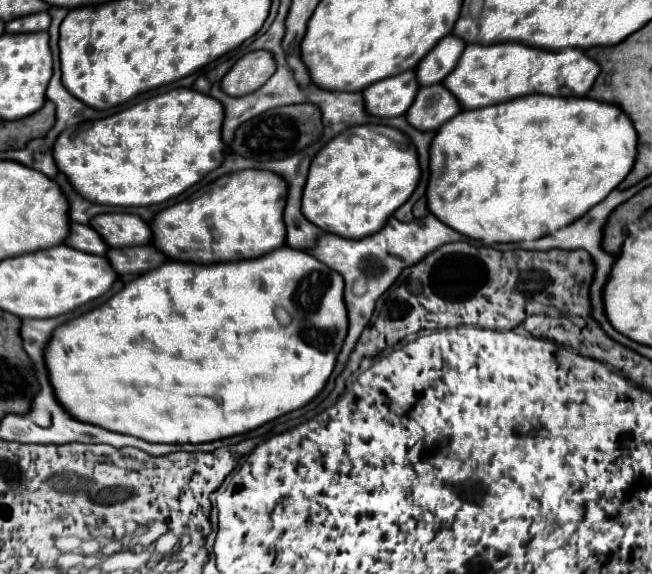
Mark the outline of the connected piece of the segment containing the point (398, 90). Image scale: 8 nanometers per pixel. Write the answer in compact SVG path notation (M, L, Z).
M414 70L384 78L364 90L364 106L370 116L396 118L406 114L418 92Z

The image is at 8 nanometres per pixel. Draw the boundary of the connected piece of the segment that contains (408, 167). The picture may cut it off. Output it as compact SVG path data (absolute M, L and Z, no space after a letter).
M352 126L332 138L312 160L302 192L302 214L320 230L350 240L376 234L412 196L420 180L416 148L396 128Z

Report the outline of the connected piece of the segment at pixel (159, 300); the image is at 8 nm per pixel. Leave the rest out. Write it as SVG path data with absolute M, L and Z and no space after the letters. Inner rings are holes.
M282 246L268 252L266 256L240 262L224 264L190 264L190 262L166 262L152 272L140 274L136 280L128 282L120 292L116 292L102 306L92 308L90 312L72 318L70 322L60 324L52 332L48 348L44 348L44 362L48 364L48 380L56 392L56 400L64 404L66 412L76 414L78 420L88 420L90 424L100 424L100 428L112 428L114 432L124 432L152 444L204 444L236 434L250 432L270 420L276 420L296 408L301 408L318 396L330 378L336 356L342 348L342 342L348 332L348 312L344 308L344 280L320 264L306 252ZM276 310L284 310L288 322L280 322Z

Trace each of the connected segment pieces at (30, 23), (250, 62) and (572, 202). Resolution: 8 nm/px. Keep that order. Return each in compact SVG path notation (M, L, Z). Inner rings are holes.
M36 12L32 16L22 16L20 20L6 22L6 32L12 32L12 34L18 34L18 32L40 32L40 30L48 30L48 26L50 26L48 12Z
M248 52L228 70L228 74L220 82L220 88L230 96L246 96L248 92L256 92L256 88L260 88L274 70L276 64L270 52Z
M530 94L478 110L462 110L432 140L428 210L452 230L486 246L538 240L544 232L572 224L604 200L628 176L634 160L636 130L630 118L608 102Z

